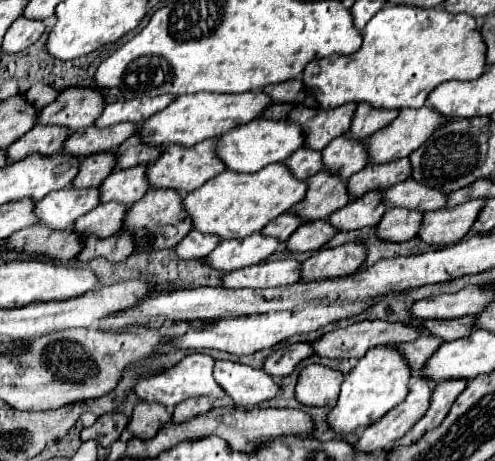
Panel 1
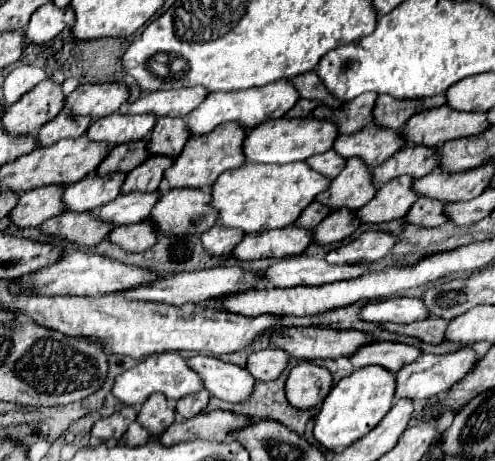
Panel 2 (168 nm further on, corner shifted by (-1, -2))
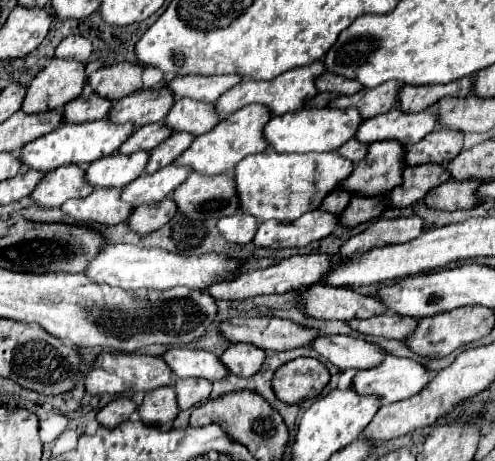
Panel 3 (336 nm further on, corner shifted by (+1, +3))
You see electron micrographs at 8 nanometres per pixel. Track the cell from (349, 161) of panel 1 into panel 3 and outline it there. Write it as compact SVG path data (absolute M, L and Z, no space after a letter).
M391 109L389 113L365 119L355 135L355 139L363 143L375 141L391 141L397 139L401 145L411 147L421 141L427 133L437 127L437 113L425 109L419 113L403 113L399 109Z

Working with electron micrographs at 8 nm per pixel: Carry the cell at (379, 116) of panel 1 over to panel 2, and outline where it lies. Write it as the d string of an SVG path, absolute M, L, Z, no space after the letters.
M379 96L373 108L373 124L399 132L415 112L441 106L443 102L445 96L439 96L439 100L395 100L393 96Z

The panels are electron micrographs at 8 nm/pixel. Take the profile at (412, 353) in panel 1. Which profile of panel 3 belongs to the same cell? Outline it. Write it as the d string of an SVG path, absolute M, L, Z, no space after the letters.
M319 335L311 345L319 355L329 359L335 367L343 369L369 369L387 357L377 345L349 335Z

